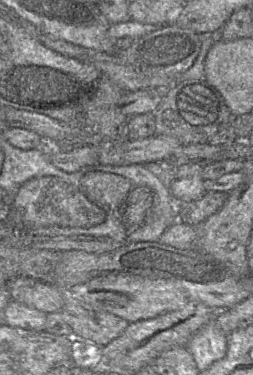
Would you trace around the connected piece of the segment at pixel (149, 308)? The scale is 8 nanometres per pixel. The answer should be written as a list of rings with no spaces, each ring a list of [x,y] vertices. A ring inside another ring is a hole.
[[[120,273],[96,276],[69,288],[69,291],[86,305],[114,314],[129,323],[179,310],[191,301],[188,294],[172,281]]]

